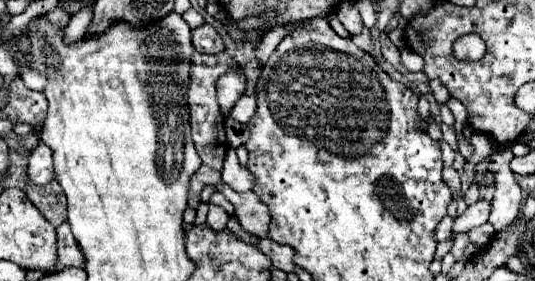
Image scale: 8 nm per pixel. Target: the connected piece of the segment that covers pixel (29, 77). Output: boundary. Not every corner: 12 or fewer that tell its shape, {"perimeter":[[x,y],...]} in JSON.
{"perimeter":[[17,55],[21,78],[28,89],[42,92],[47,84],[43,73],[28,68]]}

